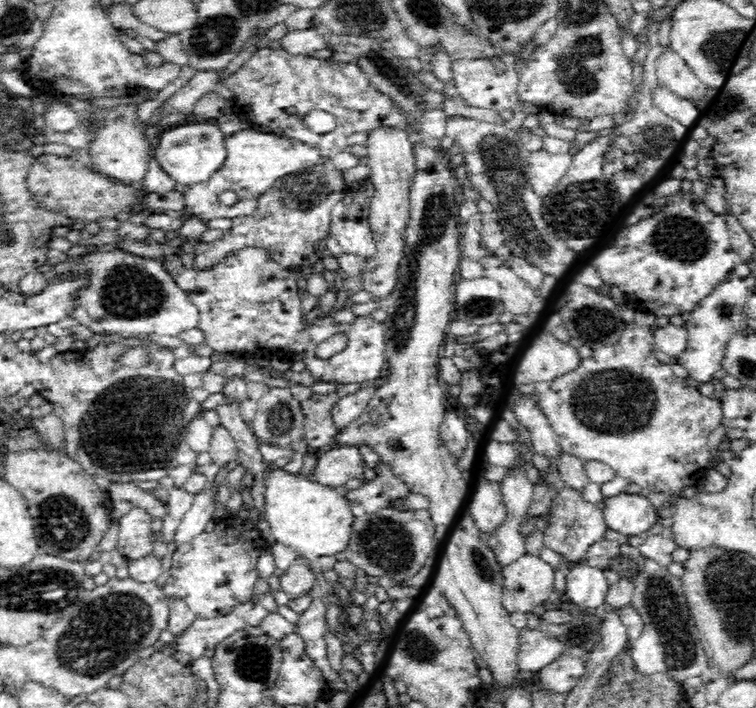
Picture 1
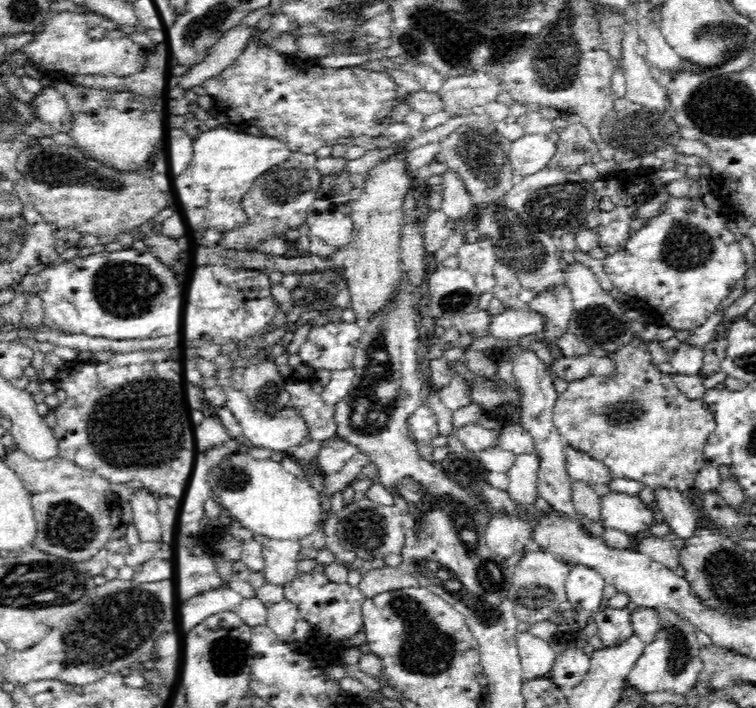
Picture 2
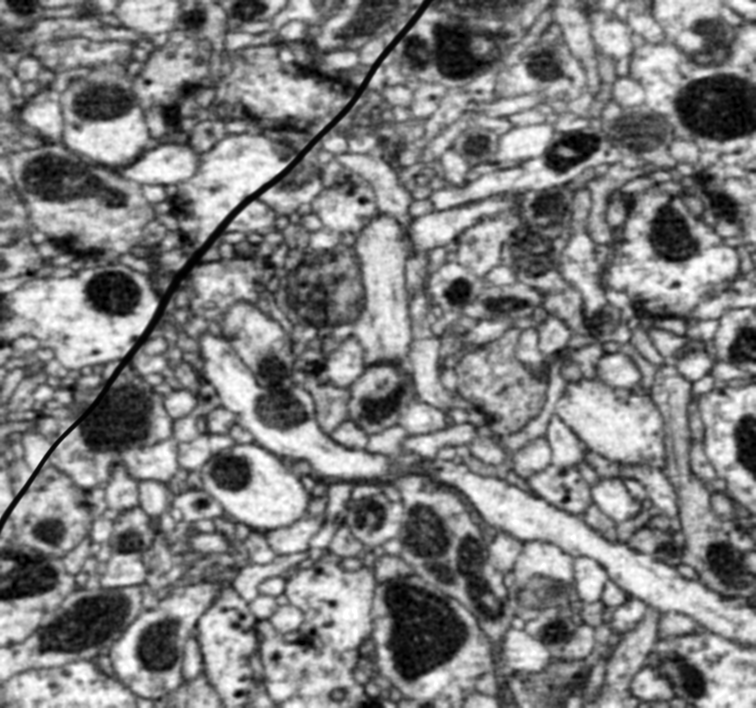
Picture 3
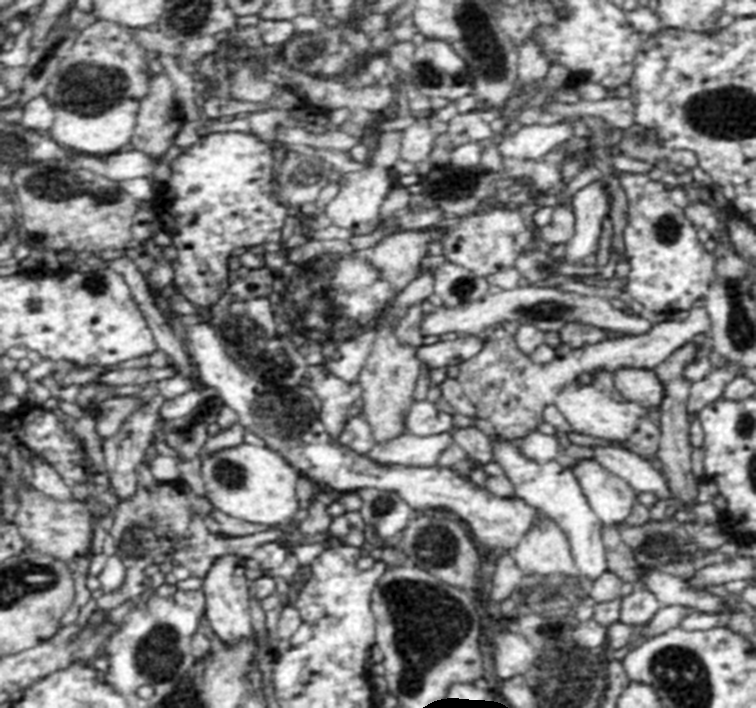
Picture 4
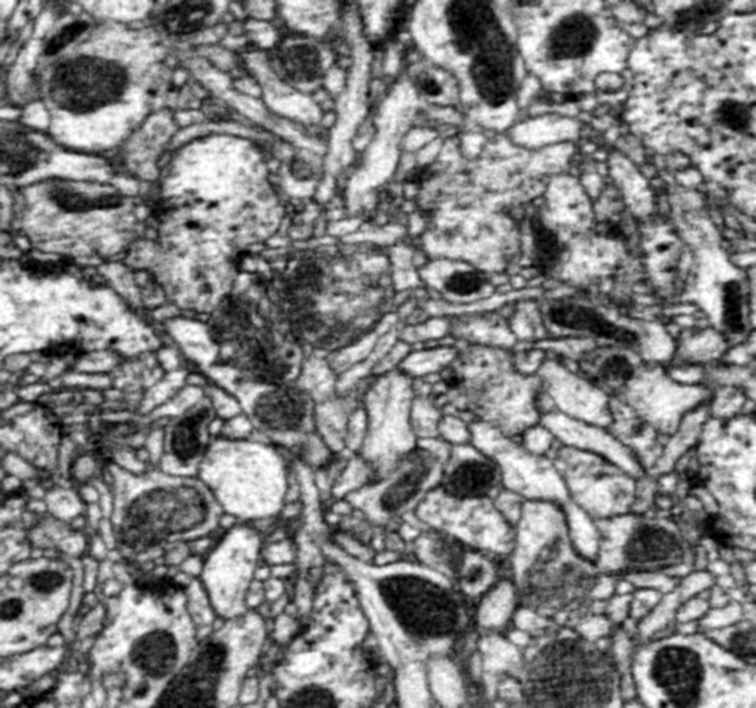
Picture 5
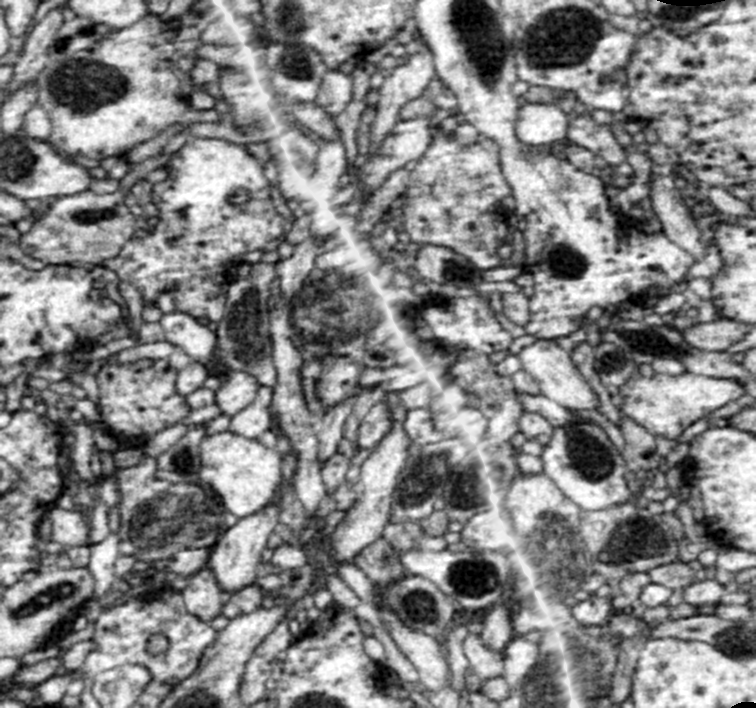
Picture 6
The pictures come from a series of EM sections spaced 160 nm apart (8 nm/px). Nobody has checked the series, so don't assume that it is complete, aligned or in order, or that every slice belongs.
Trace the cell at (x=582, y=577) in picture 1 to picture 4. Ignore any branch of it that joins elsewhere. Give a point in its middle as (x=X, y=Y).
(x=550, y=488)

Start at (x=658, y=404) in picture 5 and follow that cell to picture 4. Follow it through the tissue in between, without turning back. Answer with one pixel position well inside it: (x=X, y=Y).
(x=641, y=386)

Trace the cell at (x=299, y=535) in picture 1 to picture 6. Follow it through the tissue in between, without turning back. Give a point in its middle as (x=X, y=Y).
(x=247, y=475)

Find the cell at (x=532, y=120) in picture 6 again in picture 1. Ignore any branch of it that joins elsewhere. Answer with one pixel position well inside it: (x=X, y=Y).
(x=545, y=168)

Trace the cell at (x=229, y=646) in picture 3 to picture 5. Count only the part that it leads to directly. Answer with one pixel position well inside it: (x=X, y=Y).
(x=227, y=572)

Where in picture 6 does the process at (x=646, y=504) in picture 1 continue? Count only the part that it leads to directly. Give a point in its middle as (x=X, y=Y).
(x=590, y=469)

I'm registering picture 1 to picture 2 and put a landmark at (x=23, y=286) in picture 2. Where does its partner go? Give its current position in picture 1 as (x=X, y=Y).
(x=16, y=287)

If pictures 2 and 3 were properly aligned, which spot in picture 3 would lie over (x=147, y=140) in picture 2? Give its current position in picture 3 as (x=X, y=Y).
(x=141, y=145)

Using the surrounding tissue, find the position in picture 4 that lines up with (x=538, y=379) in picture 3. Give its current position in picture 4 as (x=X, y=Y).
(x=541, y=382)

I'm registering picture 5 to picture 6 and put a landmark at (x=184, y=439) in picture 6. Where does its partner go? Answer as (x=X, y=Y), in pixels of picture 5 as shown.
(x=181, y=433)

